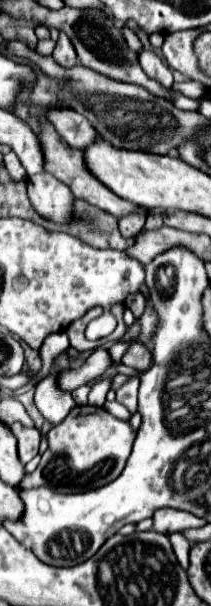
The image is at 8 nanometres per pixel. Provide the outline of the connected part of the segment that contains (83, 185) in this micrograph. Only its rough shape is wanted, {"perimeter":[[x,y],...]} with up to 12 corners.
{"perimeter":[[42,122],[48,172],[76,198],[116,218],[142,212],[84,164],[84,154]]}

